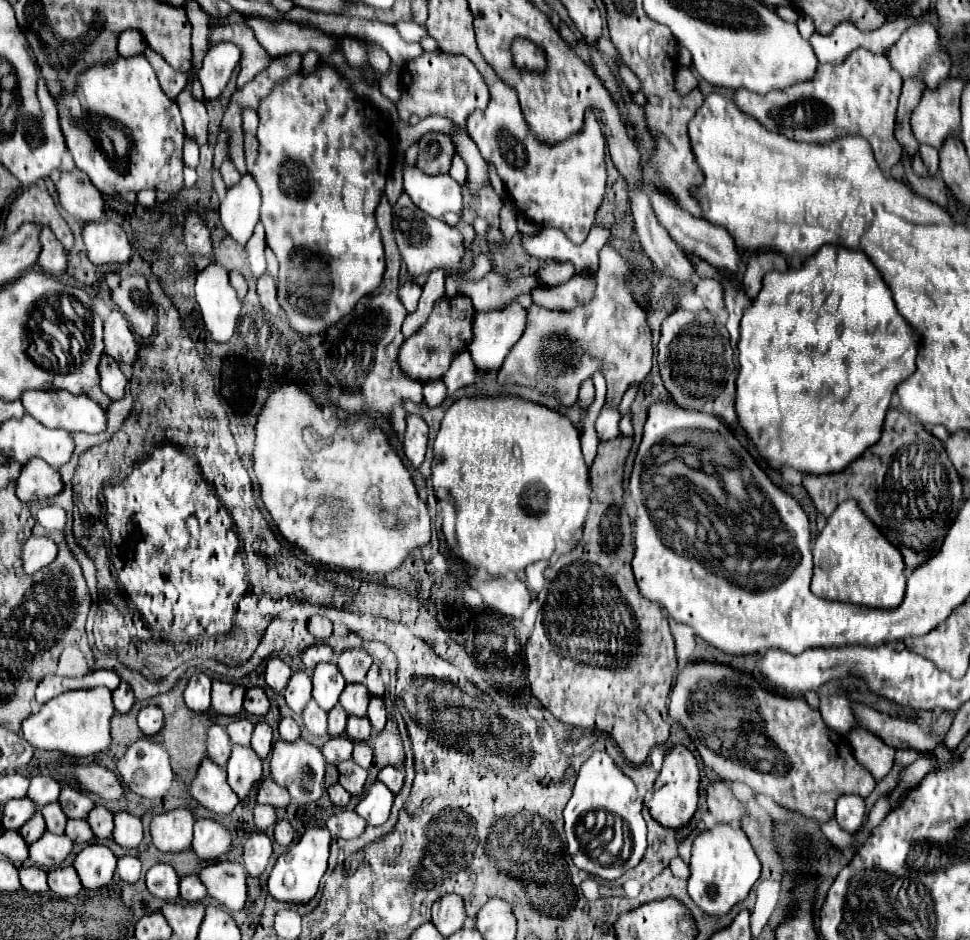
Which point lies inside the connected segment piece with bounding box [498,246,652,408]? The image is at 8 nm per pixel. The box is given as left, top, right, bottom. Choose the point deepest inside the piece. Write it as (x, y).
(560, 349)

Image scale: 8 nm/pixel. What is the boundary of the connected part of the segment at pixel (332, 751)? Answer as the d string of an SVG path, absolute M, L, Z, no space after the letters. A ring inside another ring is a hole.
M338 736L338 738L330 738L328 742L324 742L322 754L328 764L340 764L352 758L352 748L354 748L352 740L348 740L346 736Z

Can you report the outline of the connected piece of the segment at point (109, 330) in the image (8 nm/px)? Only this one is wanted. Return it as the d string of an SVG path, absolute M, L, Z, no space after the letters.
M112 310L104 320L104 354L110 354L120 366L130 366L136 360L136 352L138 346L126 318L118 310Z

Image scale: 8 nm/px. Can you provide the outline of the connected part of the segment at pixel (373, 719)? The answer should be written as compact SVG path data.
M370 698L370 704L368 704L368 720L374 728L374 732L380 732L386 724L386 708L384 708L384 700L382 698Z

